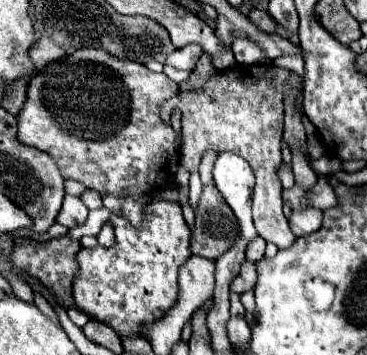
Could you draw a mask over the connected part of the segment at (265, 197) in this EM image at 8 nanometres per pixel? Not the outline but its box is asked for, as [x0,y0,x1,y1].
[166,64,296,250]

